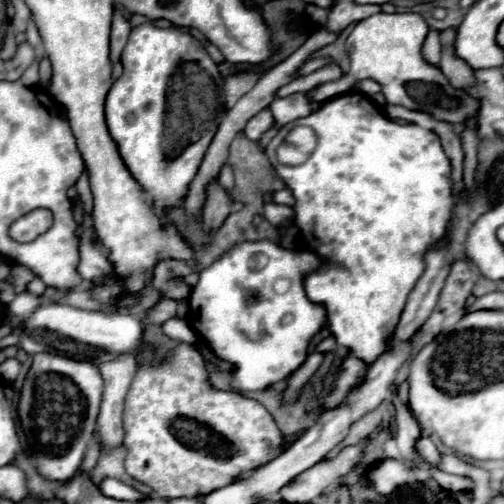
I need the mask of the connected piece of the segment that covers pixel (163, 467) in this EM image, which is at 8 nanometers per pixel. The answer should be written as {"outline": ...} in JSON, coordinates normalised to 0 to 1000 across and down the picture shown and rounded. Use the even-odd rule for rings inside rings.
{"outline":[[[357,683],[353,694],[345,698],[345,714],[329,726],[317,726],[317,730],[278,730],[266,746],[266,758],[254,774],[254,786],[250,786],[250,802],[246,802],[246,885],[254,889],[254,905],[250,905],[250,937],[270,948],[274,956],[282,960],[294,960],[313,984],[321,988],[357,988],[357,984],[381,984],[381,988],[393,988],[393,984],[409,984],[440,964],[452,964],[460,960],[472,944],[488,940],[488,937],[504,937],[508,929],[540,917],[540,909],[552,909],[560,901],[560,893],[567,893],[567,869],[563,861],[556,857],[556,849],[548,845],[544,829],[536,825],[536,817],[504,798],[504,794],[492,794],[476,782],[464,782],[464,778],[433,778],[433,774],[421,774],[417,762],[409,758],[409,734],[405,734],[405,714],[397,706],[397,698],[385,694],[385,687],[377,683]]]}

